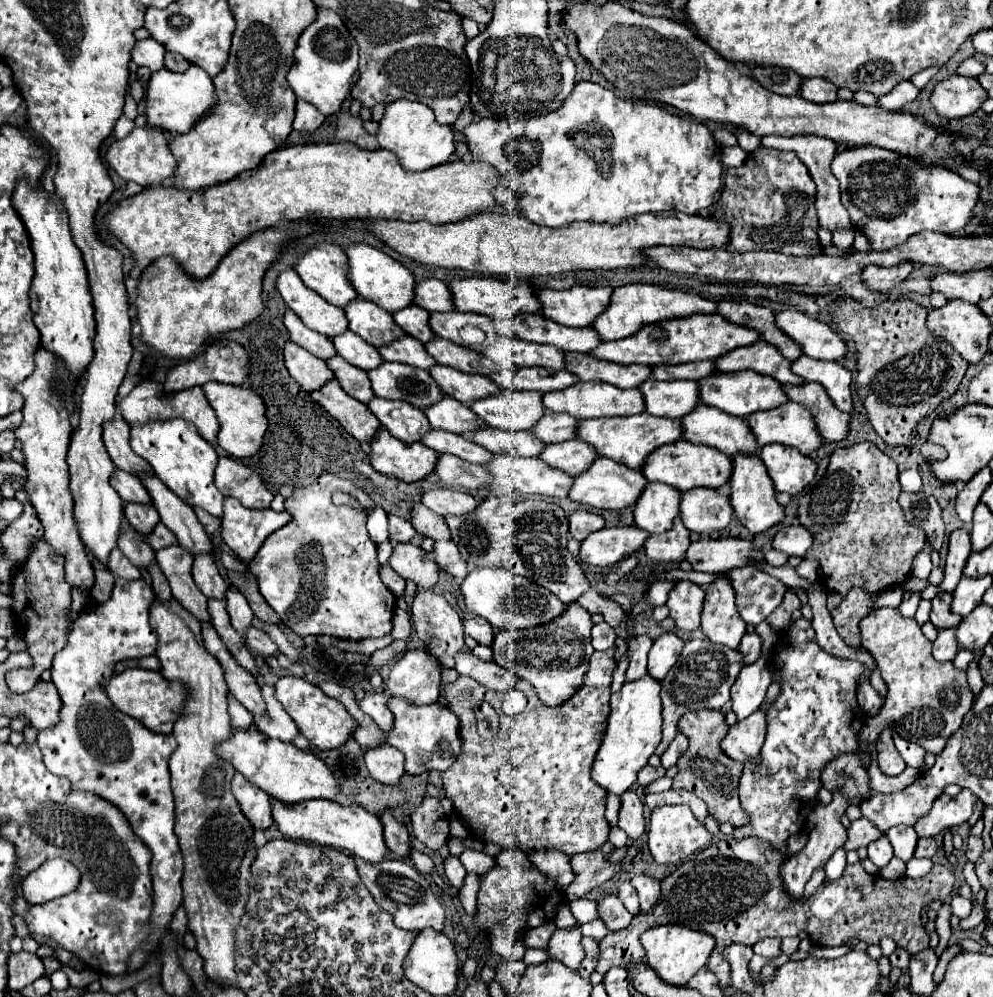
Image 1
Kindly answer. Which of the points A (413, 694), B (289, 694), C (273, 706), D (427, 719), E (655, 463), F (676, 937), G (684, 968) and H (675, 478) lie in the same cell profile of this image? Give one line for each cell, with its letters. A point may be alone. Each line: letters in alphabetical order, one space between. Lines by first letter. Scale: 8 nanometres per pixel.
A
B
C
D
E H
F G

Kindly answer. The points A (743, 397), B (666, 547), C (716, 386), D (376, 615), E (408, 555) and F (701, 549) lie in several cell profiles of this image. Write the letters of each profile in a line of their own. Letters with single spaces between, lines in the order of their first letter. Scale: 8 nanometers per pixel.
A C
B
D
E
F

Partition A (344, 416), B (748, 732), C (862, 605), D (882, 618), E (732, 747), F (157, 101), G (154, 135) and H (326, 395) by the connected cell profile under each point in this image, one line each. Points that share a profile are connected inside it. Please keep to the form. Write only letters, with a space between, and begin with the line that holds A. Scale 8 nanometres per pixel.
A H
B E
C
D
F
G

